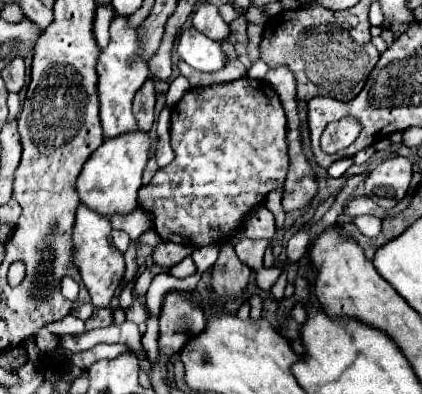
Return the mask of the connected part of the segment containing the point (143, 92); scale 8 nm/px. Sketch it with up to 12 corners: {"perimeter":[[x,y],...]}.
{"perimeter":[[154,83],[134,97],[134,115],[142,131],[154,123]]}

